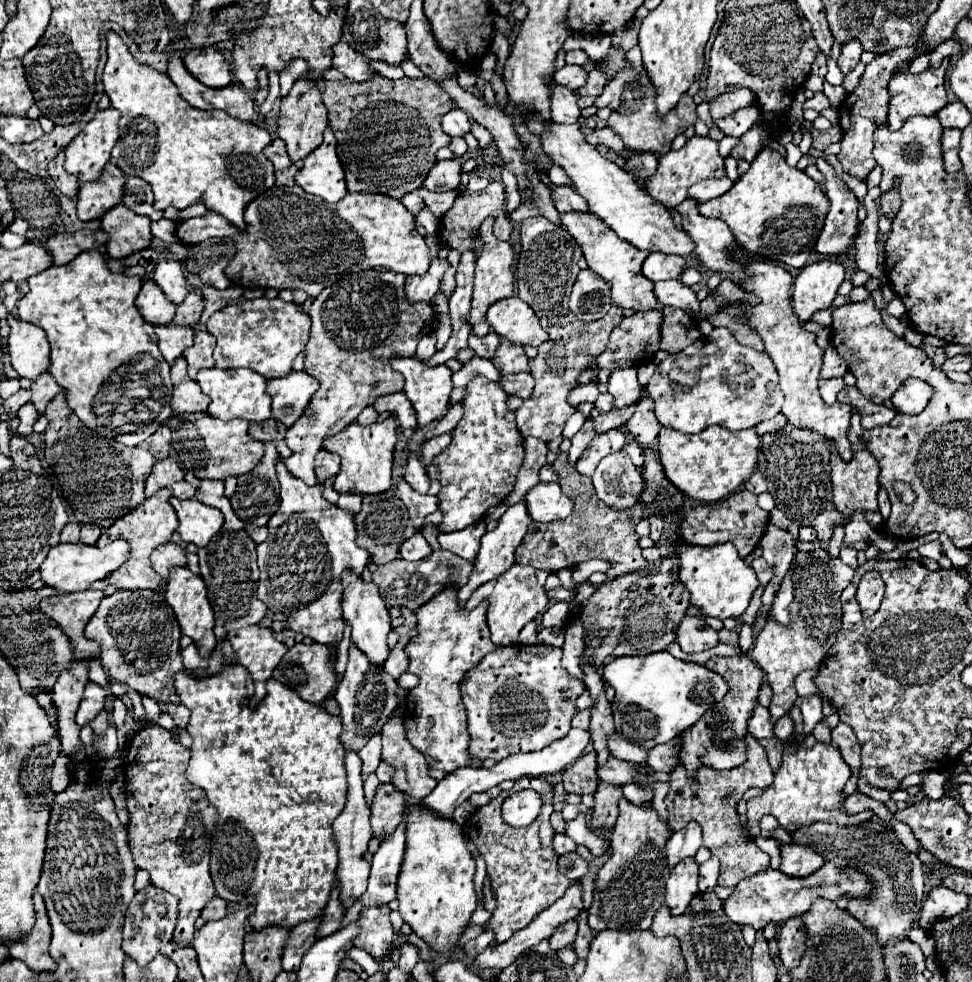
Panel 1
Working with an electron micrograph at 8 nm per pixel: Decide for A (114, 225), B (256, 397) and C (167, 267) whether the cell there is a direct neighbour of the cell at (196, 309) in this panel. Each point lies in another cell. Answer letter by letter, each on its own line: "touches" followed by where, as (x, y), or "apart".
A: apart
B: apart
C: touches (184, 299)

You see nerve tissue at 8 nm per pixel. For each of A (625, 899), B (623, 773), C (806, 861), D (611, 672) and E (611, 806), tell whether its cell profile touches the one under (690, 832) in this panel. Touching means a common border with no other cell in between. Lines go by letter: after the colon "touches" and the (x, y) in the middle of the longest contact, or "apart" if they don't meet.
A: touches (665, 852)
B: apart
C: apart
D: apart
E: apart

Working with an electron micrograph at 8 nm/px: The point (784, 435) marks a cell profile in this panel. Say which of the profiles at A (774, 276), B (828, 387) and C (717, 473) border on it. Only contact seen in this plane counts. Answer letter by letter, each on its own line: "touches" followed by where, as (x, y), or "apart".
A: touches (812, 430)
B: apart
C: touches (757, 453)

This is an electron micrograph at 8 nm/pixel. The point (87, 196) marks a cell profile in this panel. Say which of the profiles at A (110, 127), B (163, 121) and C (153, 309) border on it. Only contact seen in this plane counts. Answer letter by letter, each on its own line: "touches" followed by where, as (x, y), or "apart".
A: touches (101, 174)
B: touches (119, 168)
C: apart

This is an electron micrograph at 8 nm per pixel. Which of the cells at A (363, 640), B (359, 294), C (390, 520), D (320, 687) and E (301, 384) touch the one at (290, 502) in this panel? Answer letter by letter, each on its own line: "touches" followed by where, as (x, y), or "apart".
A: touches (342, 589)
B: touches (295, 476)
C: touches (357, 536)
D: touches (324, 644)
E: apart

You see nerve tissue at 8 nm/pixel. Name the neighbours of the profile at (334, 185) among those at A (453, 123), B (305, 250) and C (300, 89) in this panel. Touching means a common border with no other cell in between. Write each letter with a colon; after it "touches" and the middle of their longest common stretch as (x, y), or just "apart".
A: apart
B: touches (319, 196)
C: touches (318, 145)

